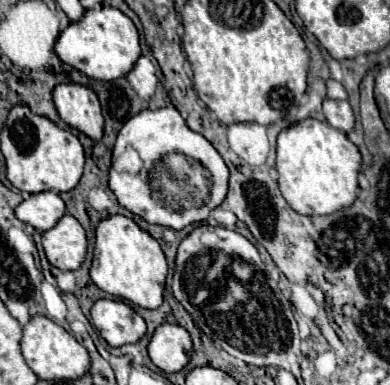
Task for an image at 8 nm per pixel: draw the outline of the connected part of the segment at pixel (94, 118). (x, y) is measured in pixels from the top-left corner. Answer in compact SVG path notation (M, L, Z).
M60 84L54 90L56 110L70 128L86 134L92 140L100 140L104 134L104 118L98 96L78 84Z

